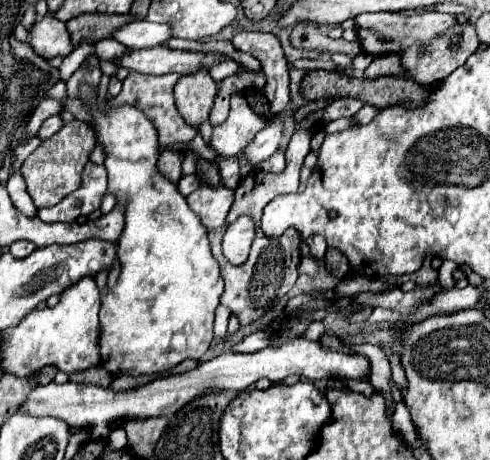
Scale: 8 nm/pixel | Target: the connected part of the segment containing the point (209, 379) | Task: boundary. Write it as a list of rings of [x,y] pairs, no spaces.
[[[297,338],[291,342],[281,344],[279,348],[267,346],[259,352],[253,354],[221,354],[209,362],[199,364],[197,368],[177,374],[177,376],[167,376],[167,378],[157,378],[153,382],[147,382],[143,386],[131,388],[131,390],[113,390],[111,386],[93,386],[93,384],[77,384],[77,382],[49,382],[45,386],[35,386],[29,398],[25,400],[23,408],[29,414],[37,416],[55,416],[63,422],[67,422],[73,428],[89,428],[93,440],[101,438],[107,440],[111,434],[111,424],[115,420],[147,420],[147,418],[157,418],[157,416],[167,416],[175,414],[181,410],[187,402],[191,402],[195,396],[201,396],[209,390],[233,390],[241,392],[247,386],[255,384],[259,378],[269,378],[271,382],[281,382],[283,378],[299,374],[301,378],[309,380],[321,380],[321,378],[349,378],[349,380],[369,380],[371,378],[371,362],[363,354],[345,354],[331,350],[323,346],[321,342],[311,342],[305,338]]]

